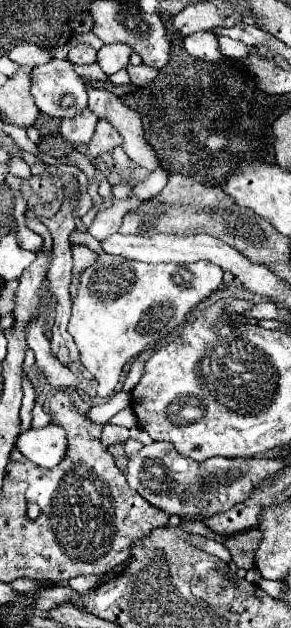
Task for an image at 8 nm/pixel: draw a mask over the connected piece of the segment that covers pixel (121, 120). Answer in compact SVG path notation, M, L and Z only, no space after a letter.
M105 88L89 90L89 108L99 114L99 118L107 118L119 130L123 136L123 150L135 164L147 168L149 172L155 172L159 168L157 154L145 142L141 118L135 110L123 106L121 100Z

